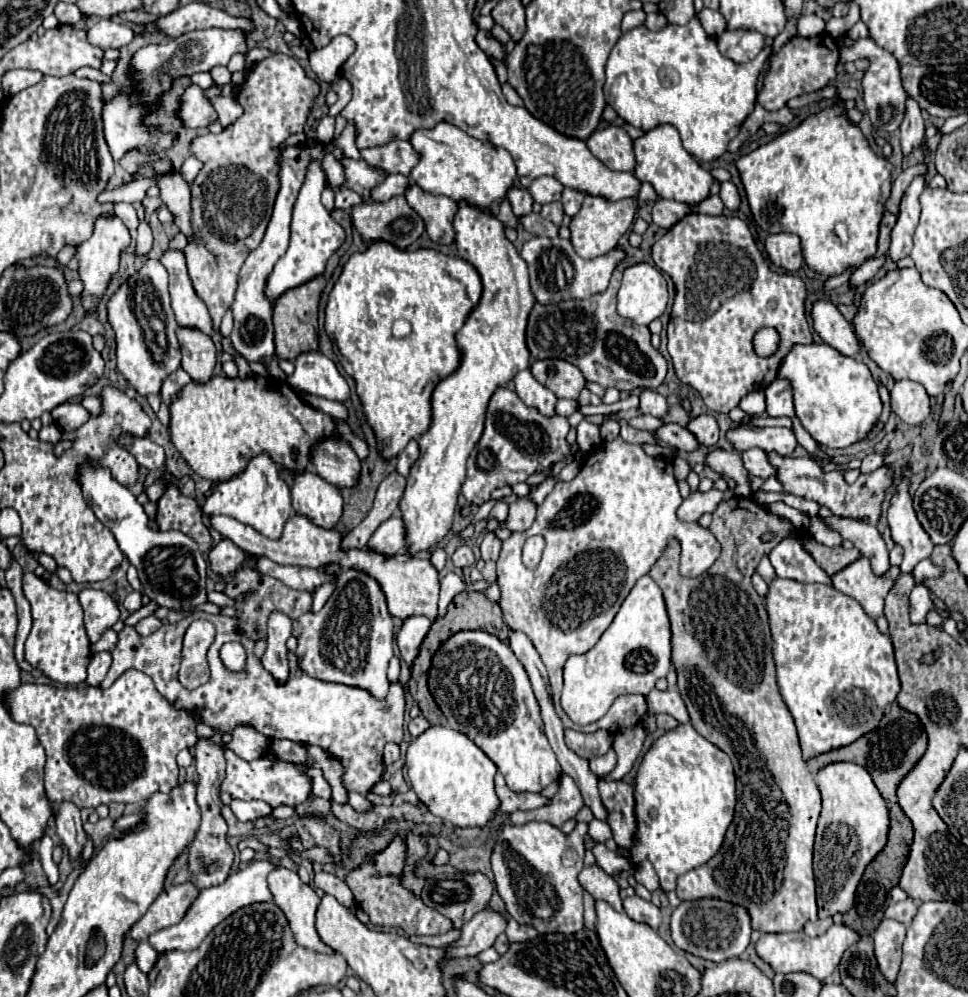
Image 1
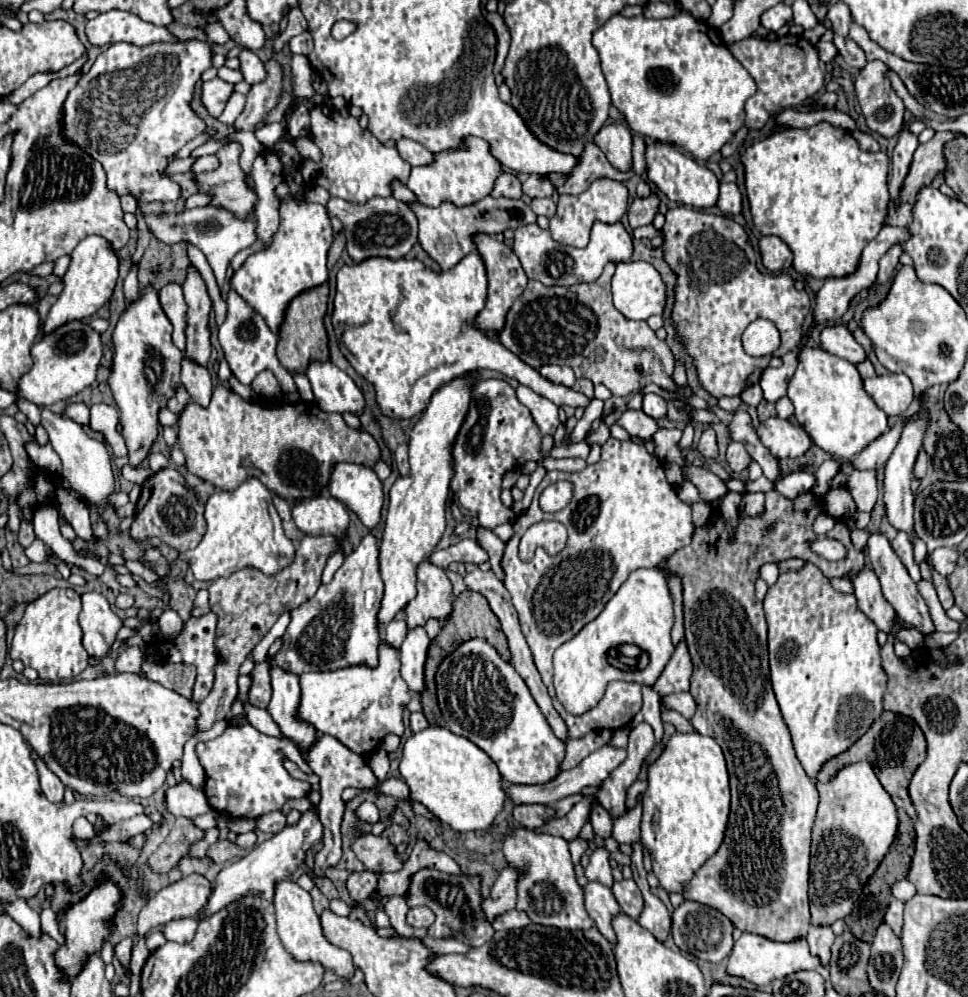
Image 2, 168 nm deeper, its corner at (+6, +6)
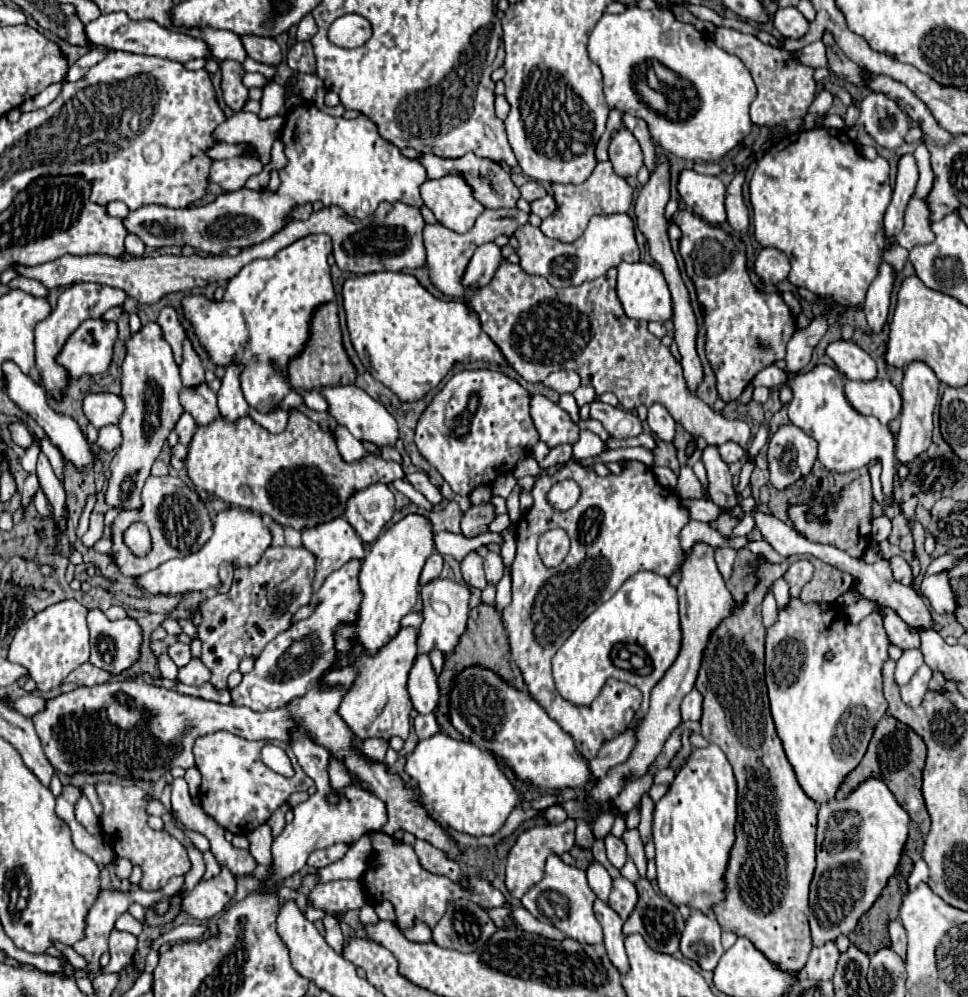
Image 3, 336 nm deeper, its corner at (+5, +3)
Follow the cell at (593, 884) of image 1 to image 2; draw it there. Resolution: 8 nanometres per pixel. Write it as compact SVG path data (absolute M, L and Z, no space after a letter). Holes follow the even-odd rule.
M589 881L585 887L585 909L589 913L589 917L595 921L599 933L603 933L603 937L607 941L615 941L615 933L611 927L611 917L617 915L621 911L619 903L613 897L613 891L605 885L601 885L599 881Z

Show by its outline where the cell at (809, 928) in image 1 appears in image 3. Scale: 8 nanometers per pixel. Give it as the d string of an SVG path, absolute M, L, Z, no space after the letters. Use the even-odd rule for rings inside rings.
M834 942L824 944L820 948L812 948L804 972L812 980L832 980L832 976L836 972L838 958L840 958L840 952Z

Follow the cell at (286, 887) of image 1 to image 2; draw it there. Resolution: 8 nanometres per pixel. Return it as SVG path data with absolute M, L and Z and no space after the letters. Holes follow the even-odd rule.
M283 879L275 885L275 897L273 897L273 905L277 911L277 933L285 945L285 949L299 961L317 961L321 963L325 969L333 969L339 977L351 977L353 975L353 961L351 955L345 949L339 949L335 945L331 945L323 931L321 931L321 923L319 923L319 915L313 909L313 899L311 895L301 889L295 881Z

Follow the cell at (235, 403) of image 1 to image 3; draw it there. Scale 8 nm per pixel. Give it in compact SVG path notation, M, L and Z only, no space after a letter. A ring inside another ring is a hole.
M290 408L288 428L282 434L270 434L248 416L244 420L238 420L236 424L228 424L220 416L208 426L198 426L192 444L188 446L186 468L196 488L202 488L208 494L224 500L228 506L242 506L260 516L266 514L280 526L290 526L294 530L314 528L318 524L344 516L348 498L360 490L366 490L372 484L390 484L396 478L406 480L400 464L388 462L380 456L366 456L354 464L344 462L336 450L334 434L324 432L316 422L312 422L306 414L294 408Z

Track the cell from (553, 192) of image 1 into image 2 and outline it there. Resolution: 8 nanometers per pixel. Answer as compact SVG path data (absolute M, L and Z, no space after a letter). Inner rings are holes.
M529 175L529 179L523 183L523 193L529 197L551 197L555 191L555 185L549 177L543 175Z

